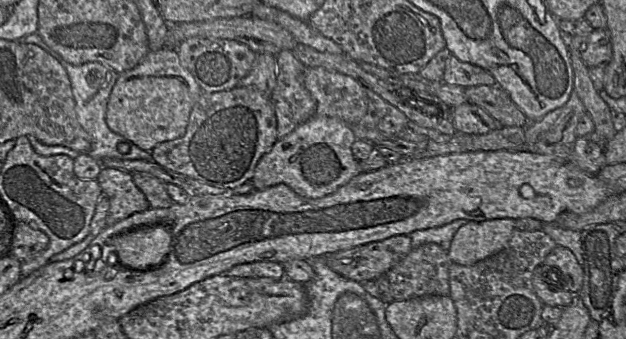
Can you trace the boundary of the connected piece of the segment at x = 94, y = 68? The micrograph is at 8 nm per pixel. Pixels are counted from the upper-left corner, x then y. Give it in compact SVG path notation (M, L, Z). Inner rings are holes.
M38 33L27 35L21 38L19 42L39 46L65 68L71 82L78 121L92 139L92 147L88 153L90 156L98 161L105 158L152 160L152 154L150 151L142 150L133 143L130 143L130 149L127 154L120 152L118 146L130 141L113 132L106 123L107 104L111 91L120 75L118 72L98 62L87 62L81 65L71 64L65 61L57 52L52 50Z

